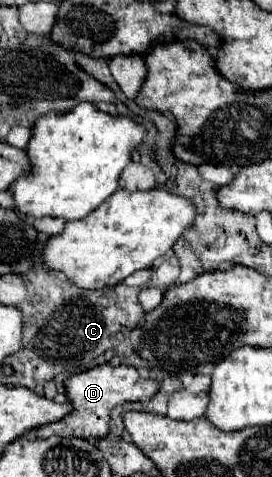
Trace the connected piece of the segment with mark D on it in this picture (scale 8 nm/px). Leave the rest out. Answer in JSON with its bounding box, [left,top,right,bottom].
[36,363,160,439]

